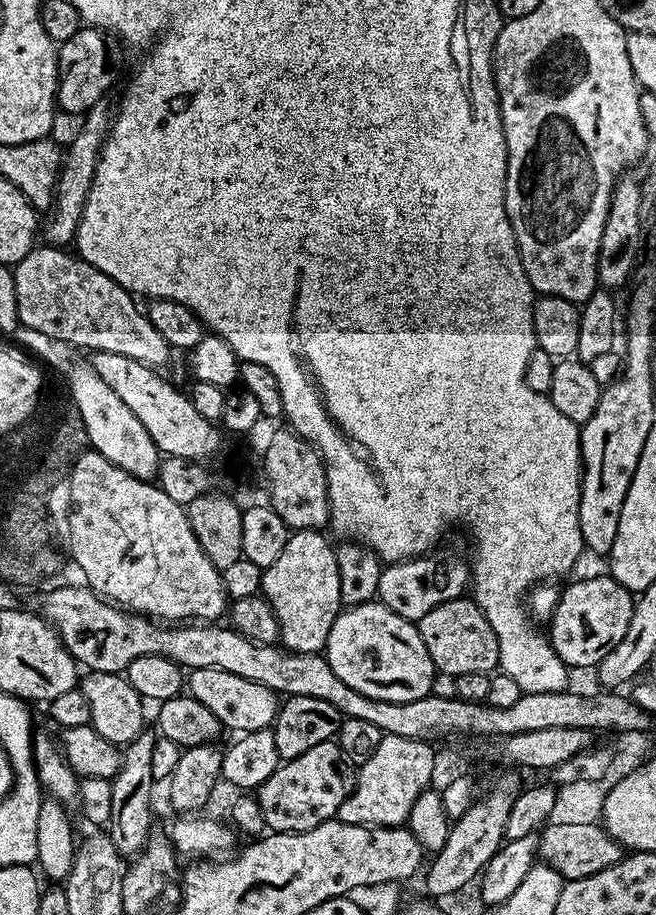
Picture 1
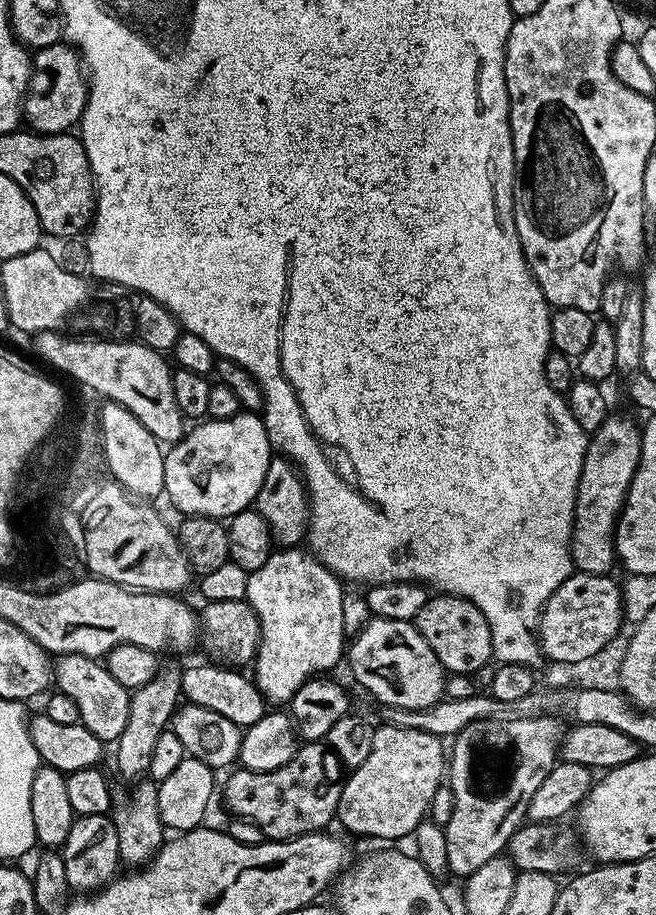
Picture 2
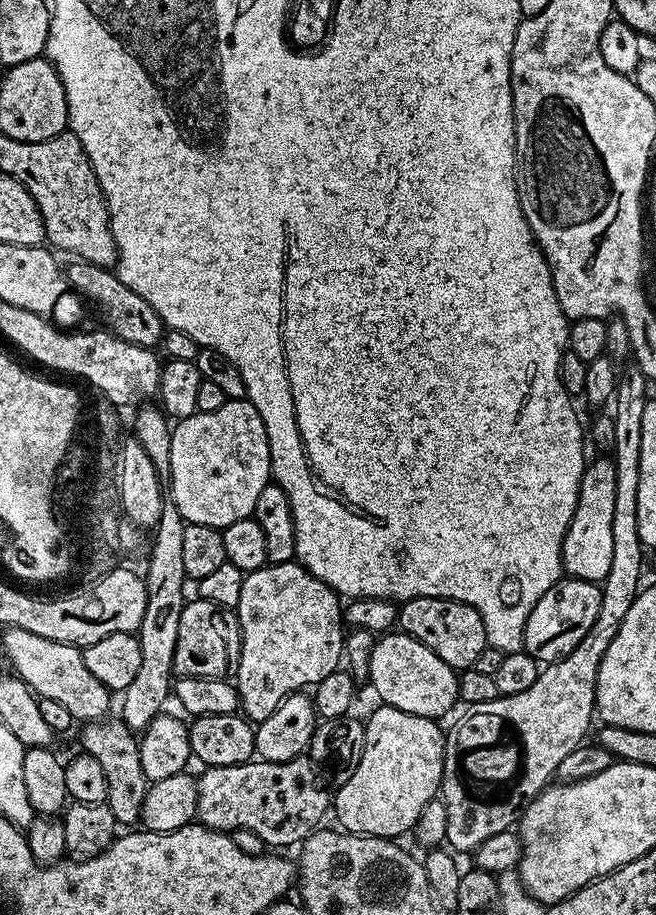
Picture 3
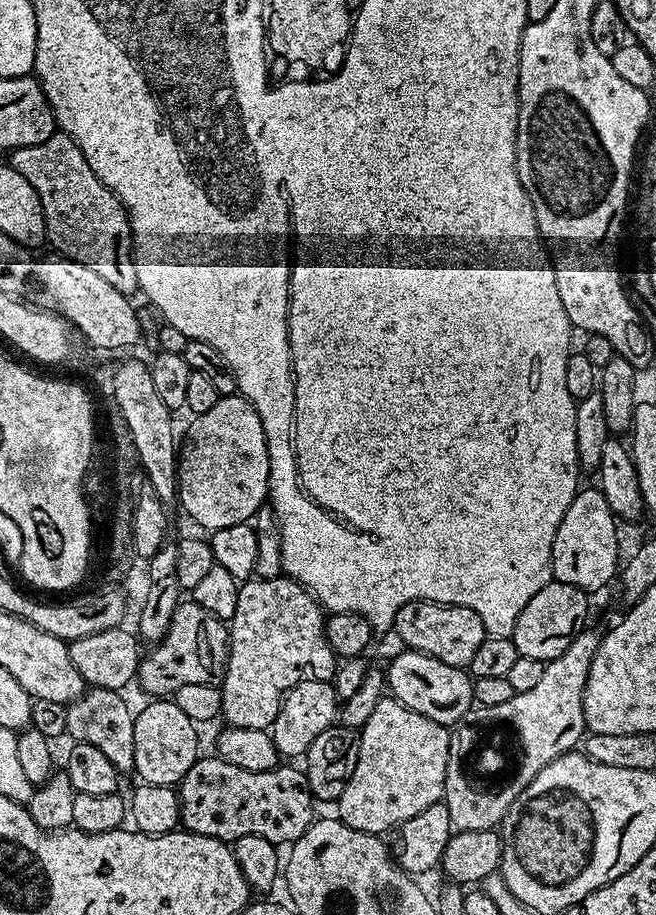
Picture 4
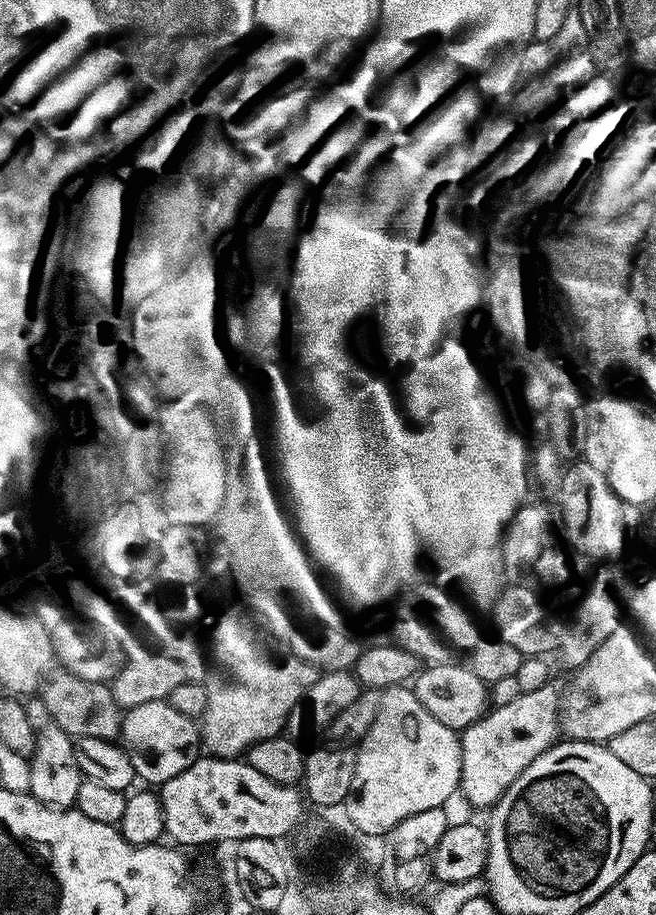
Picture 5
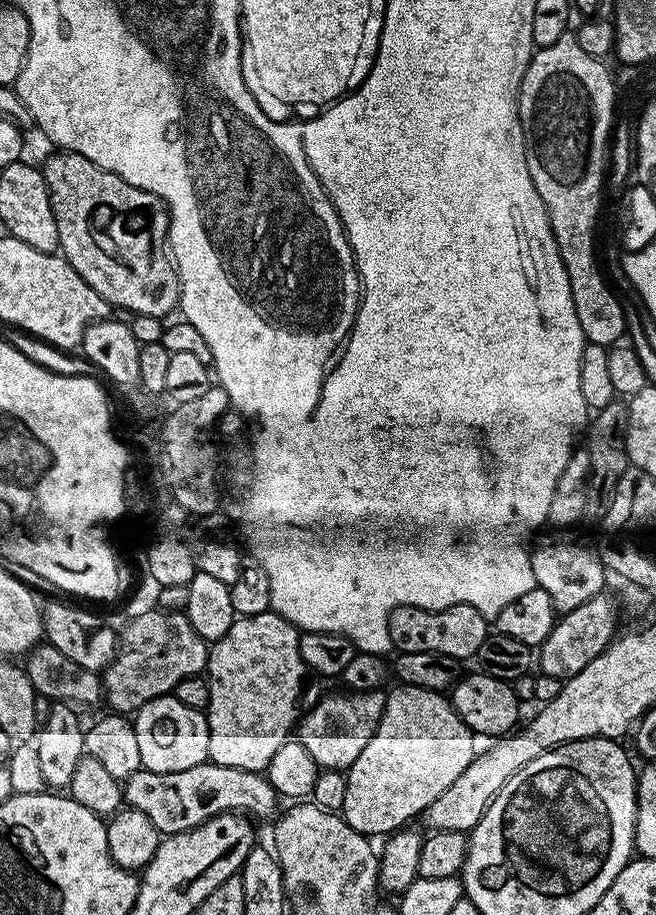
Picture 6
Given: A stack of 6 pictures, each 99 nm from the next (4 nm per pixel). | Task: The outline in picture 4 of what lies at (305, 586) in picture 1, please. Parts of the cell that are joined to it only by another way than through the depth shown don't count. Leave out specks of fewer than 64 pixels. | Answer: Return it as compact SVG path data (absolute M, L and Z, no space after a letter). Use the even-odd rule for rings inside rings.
M283 574L261 580L243 581L238 590L238 606L228 633L228 665L222 683L222 716L234 727L271 729L278 718L280 702L285 692L303 680L332 680L336 675L338 657L326 638L326 613L320 601L297 580Z

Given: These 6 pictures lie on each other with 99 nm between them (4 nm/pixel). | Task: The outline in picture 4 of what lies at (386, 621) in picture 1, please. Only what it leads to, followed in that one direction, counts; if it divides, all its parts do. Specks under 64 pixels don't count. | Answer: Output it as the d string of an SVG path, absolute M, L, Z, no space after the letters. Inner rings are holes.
M400 650L400 653L393 658L392 665L386 668L387 691L395 696L398 702L402 702L418 714L426 714L426 718L445 726L456 724L466 713L472 711L474 707L472 683L474 683L473 677L465 669L455 668L438 658L411 650Z

